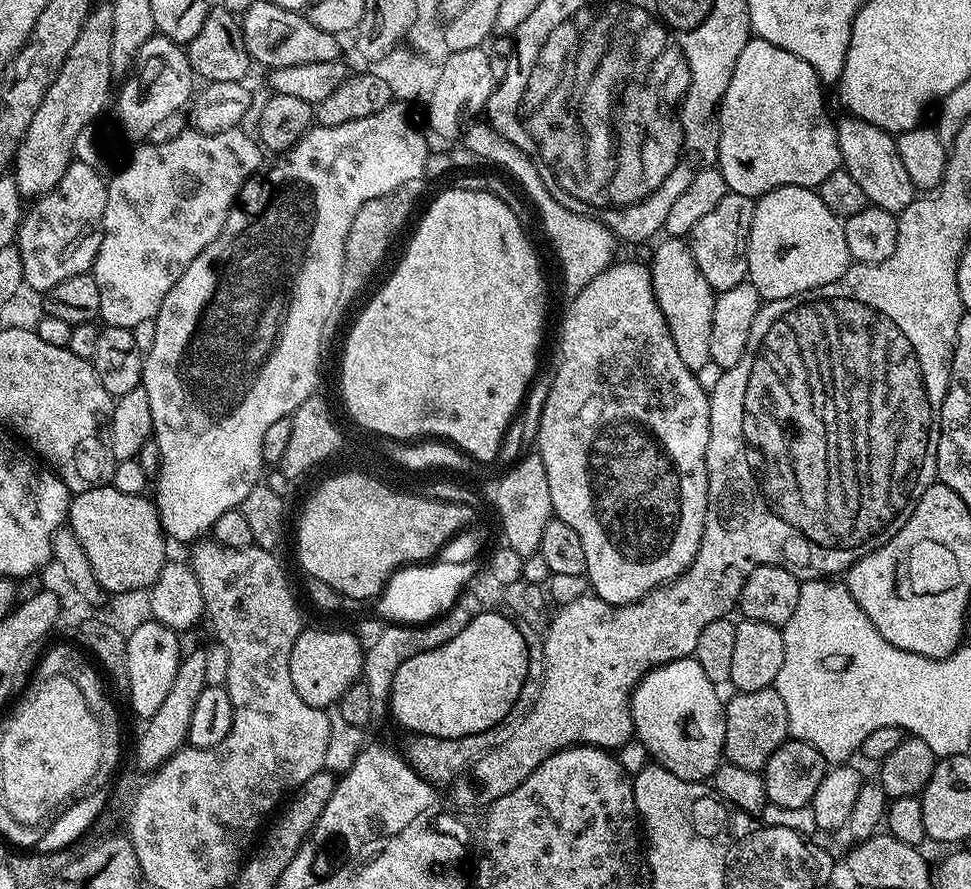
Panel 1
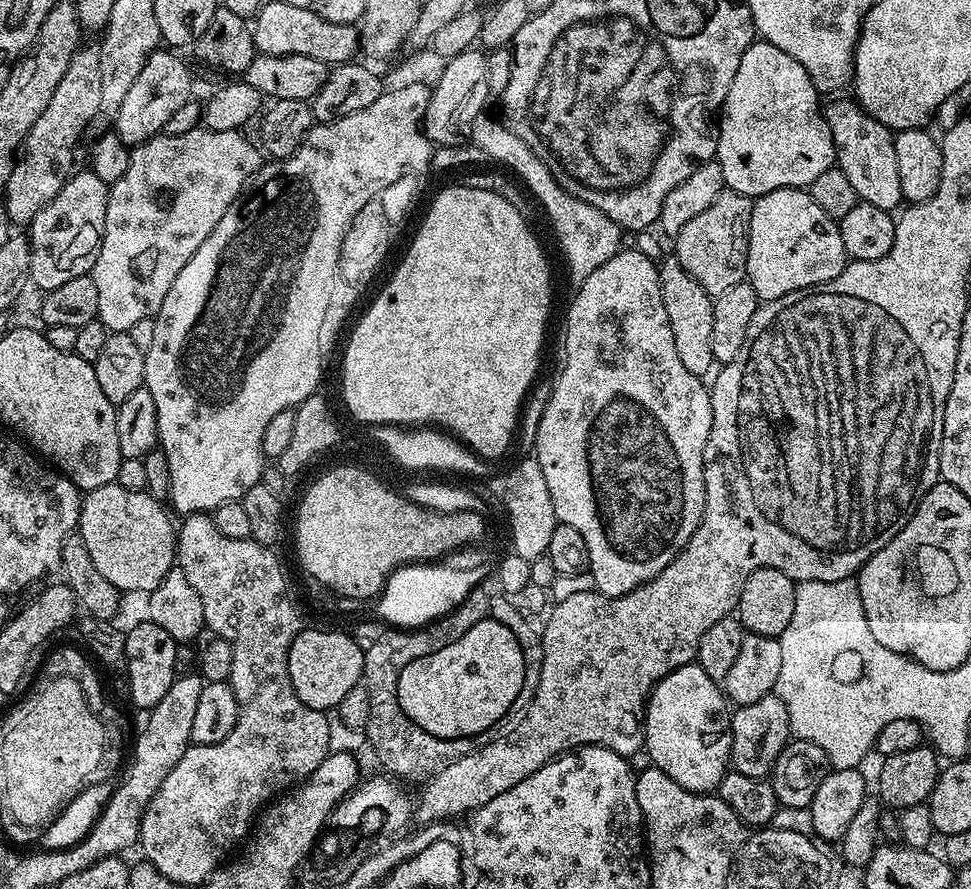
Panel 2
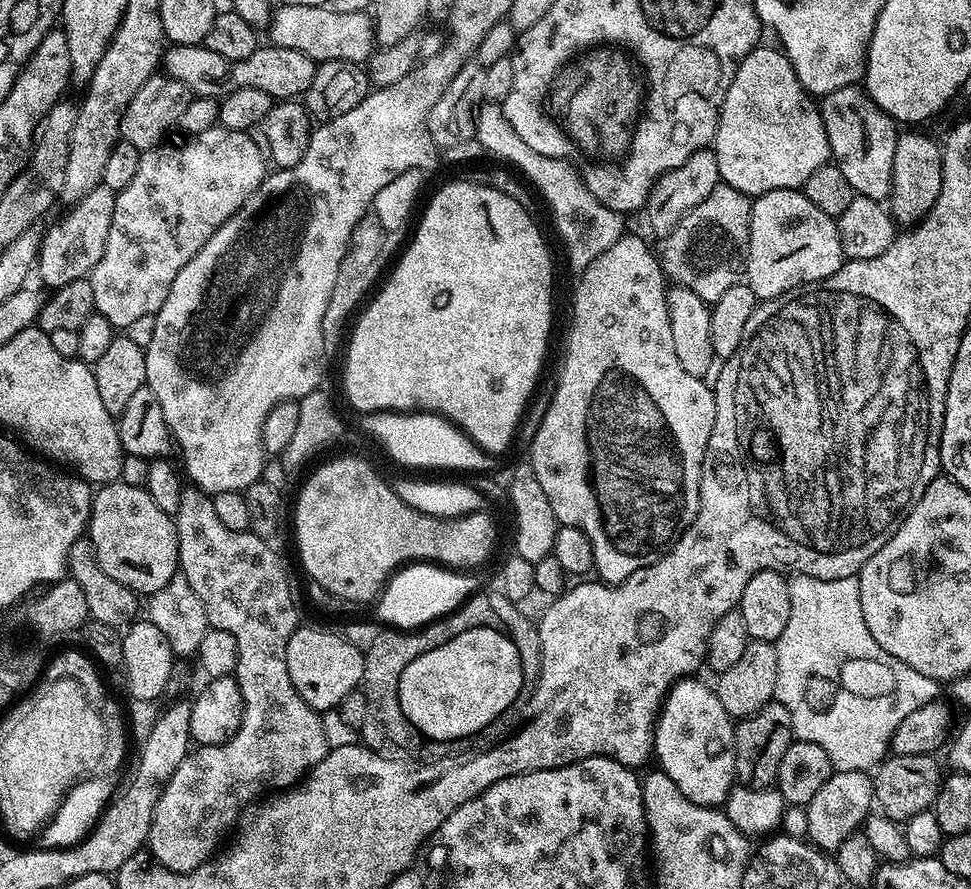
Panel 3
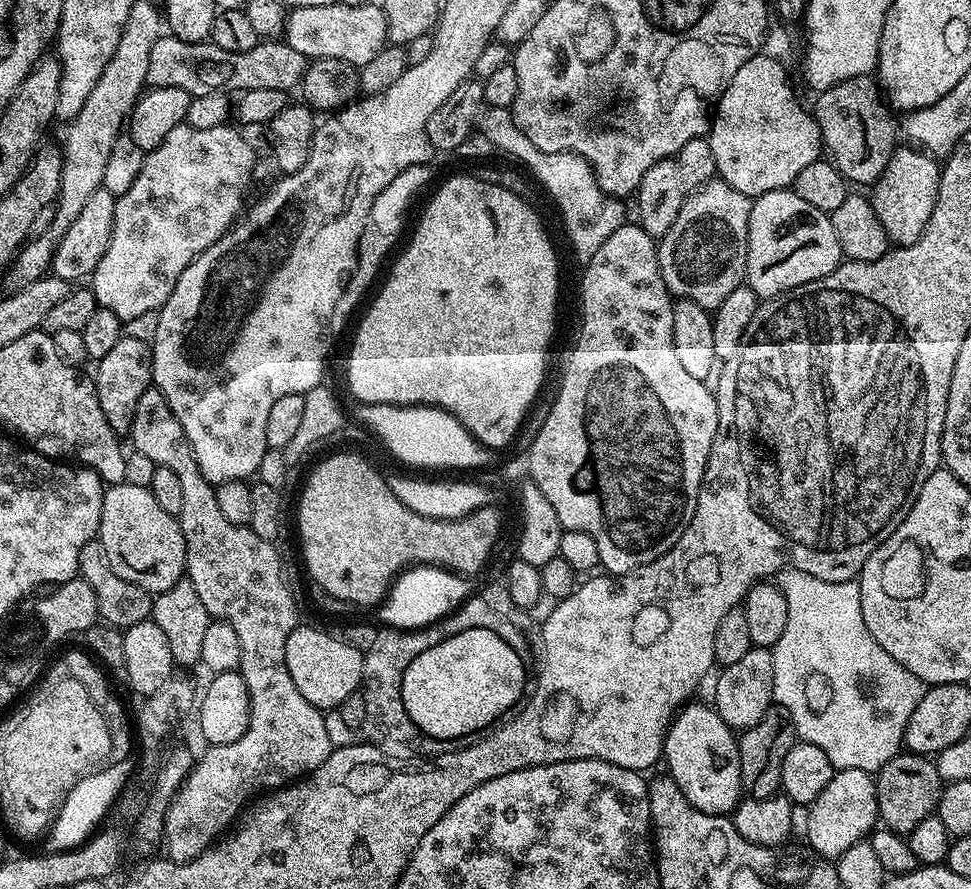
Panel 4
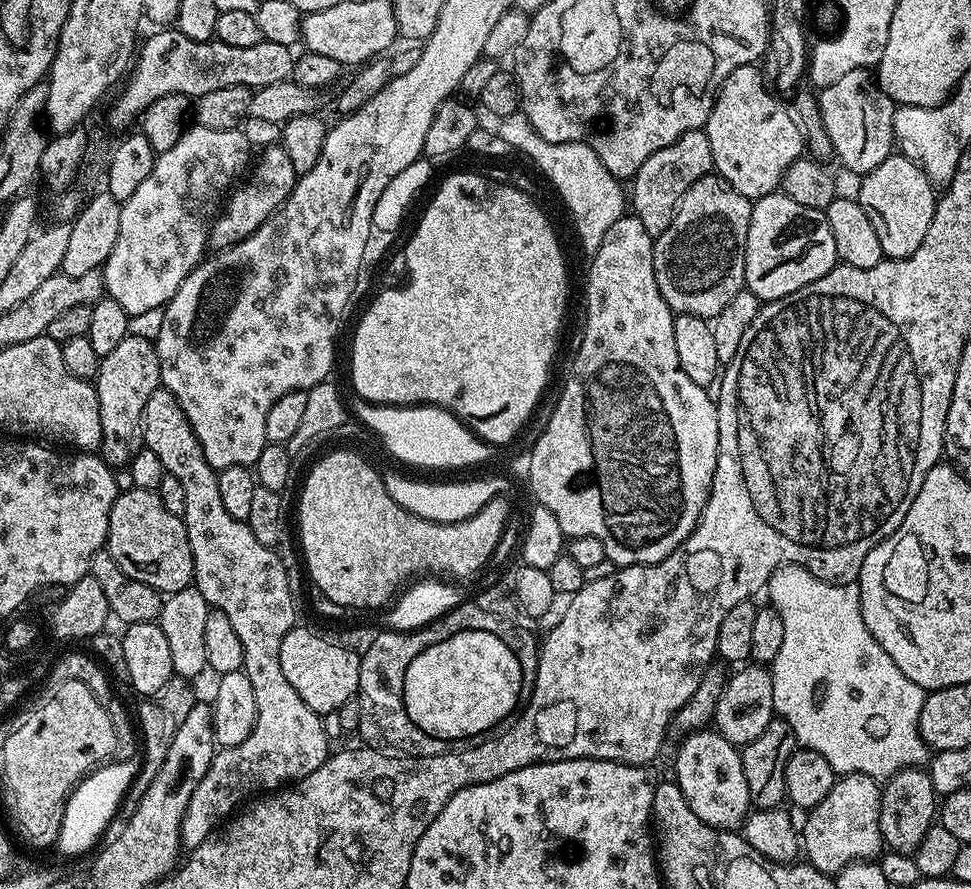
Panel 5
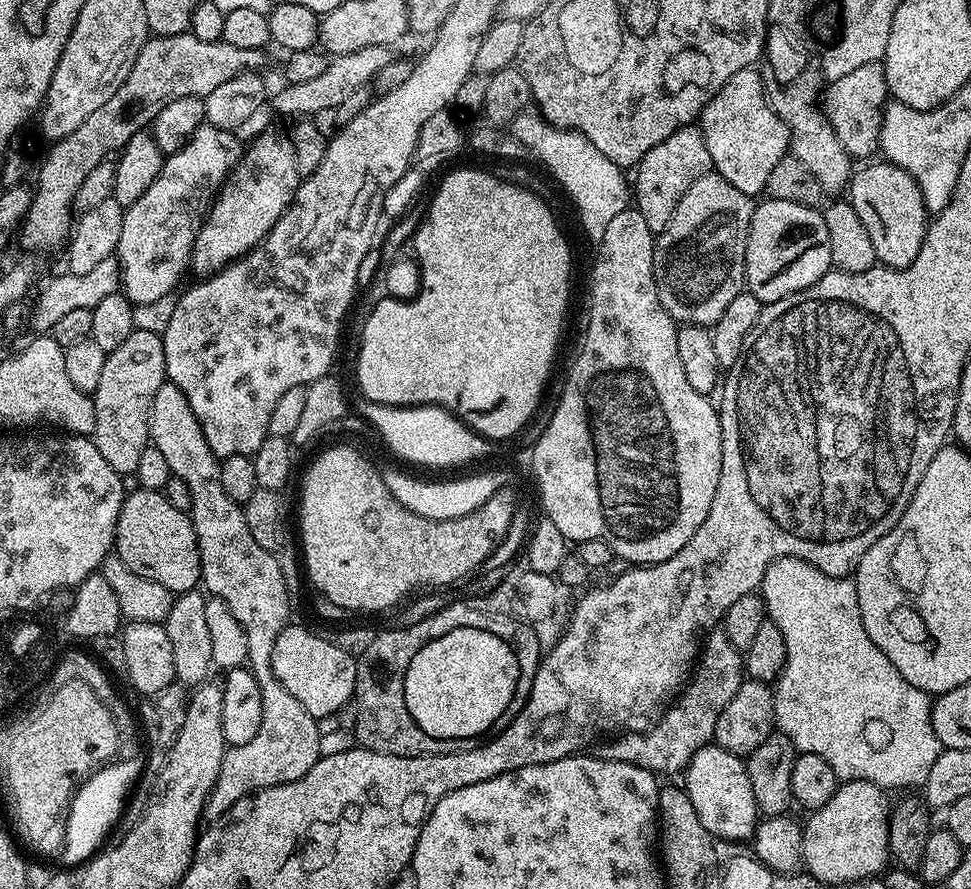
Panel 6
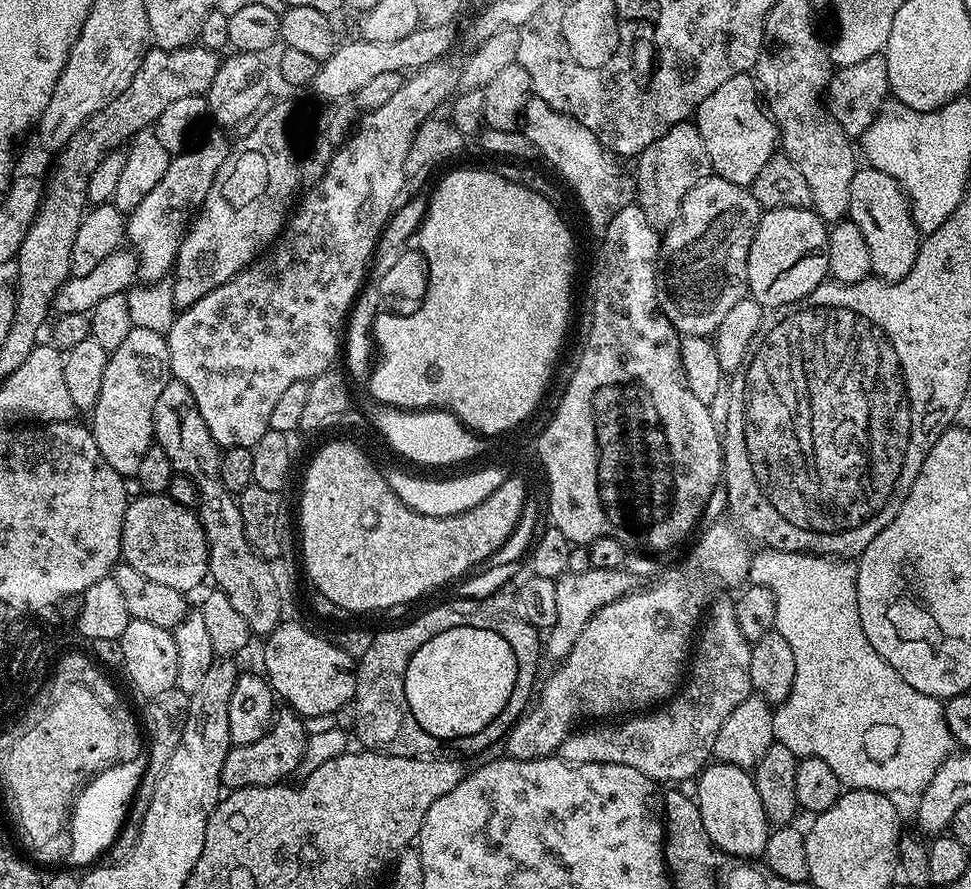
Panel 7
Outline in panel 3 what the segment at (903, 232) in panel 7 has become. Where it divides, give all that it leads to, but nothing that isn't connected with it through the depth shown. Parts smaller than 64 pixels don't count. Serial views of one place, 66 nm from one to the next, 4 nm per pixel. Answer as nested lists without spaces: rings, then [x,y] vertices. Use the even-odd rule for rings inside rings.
[[[908,130],[897,135],[892,167],[892,194],[890,211],[892,219],[900,226],[915,226],[920,219],[938,202],[938,190],[942,190],[942,148],[920,130]]]

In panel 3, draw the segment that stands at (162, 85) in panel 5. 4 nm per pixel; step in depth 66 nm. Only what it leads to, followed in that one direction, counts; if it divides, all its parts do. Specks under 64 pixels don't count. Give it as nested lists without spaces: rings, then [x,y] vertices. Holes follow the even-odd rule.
[[[174,44],[165,51],[162,57],[162,68],[165,73],[174,78],[178,78],[188,87],[188,91],[196,96],[210,96],[220,98],[225,93],[243,88],[253,88],[254,90],[266,90],[277,101],[291,100],[293,98],[303,97],[304,92],[314,82],[317,61],[311,60],[306,54],[298,54],[298,50],[286,50],[275,46],[258,46],[254,54],[245,60],[229,61],[222,58],[222,54],[214,54],[214,50],[203,47],[199,44]]]

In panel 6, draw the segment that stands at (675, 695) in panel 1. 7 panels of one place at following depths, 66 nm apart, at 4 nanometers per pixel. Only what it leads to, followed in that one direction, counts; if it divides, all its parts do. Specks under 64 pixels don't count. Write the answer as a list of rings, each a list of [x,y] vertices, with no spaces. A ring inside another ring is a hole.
[[[713,742],[702,746],[694,758],[690,758],[682,773],[682,787],[698,814],[698,822],[710,830],[719,840],[748,842],[756,833],[758,813],[754,802],[754,789],[750,787],[747,763],[730,750]]]

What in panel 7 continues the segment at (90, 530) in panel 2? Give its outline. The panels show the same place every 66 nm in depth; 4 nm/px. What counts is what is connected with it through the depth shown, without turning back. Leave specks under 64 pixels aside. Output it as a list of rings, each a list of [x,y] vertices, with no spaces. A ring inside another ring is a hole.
[[[140,494],[140,497],[129,499],[128,509],[122,522],[122,542],[120,543],[123,563],[134,566],[138,574],[146,574],[150,582],[159,582],[185,594],[199,586],[208,575],[208,539],[200,525],[200,517],[186,506],[178,506],[167,494]]]

